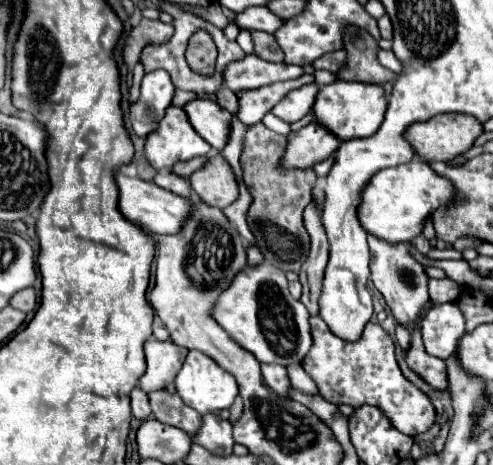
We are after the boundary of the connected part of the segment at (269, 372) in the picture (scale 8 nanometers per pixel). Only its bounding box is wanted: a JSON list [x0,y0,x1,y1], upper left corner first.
[262,364,290,396]

